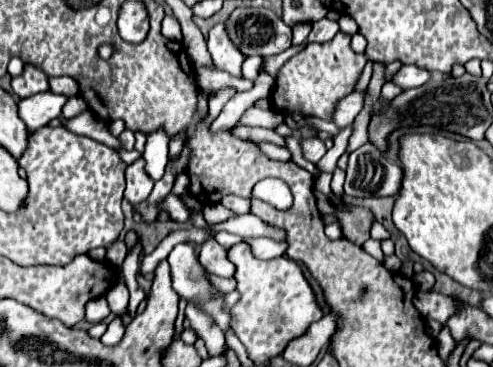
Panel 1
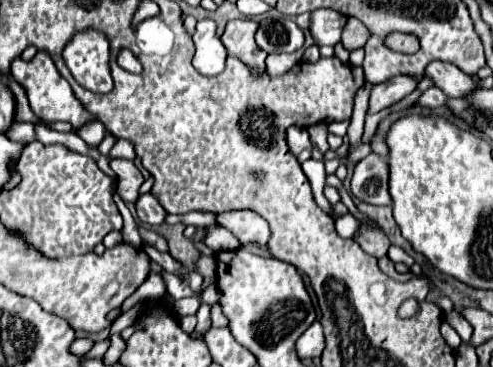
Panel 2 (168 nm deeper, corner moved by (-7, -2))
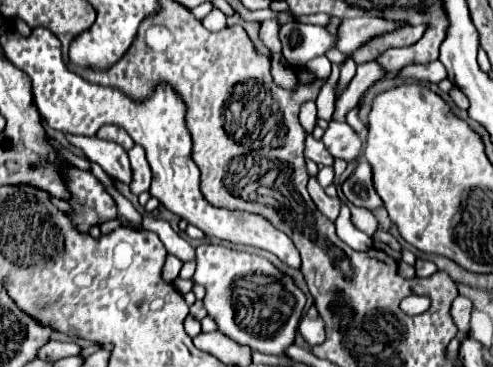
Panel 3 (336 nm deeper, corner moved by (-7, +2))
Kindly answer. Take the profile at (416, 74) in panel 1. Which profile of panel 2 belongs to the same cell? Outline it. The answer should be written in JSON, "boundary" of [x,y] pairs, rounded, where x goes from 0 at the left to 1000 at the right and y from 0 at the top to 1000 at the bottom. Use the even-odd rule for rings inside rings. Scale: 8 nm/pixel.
{"boundary":[[[903,166],[870,172],[862,188],[862,210],[870,210],[878,232],[890,237],[911,264],[947,264],[947,253],[955,253],[968,237],[955,204],[939,199],[935,188]]]}

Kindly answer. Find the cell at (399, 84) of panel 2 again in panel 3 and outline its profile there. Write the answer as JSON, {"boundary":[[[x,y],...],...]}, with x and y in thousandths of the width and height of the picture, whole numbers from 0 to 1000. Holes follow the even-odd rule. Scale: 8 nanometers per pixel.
{"boundary":[[[874,166],[862,177],[826,177],[813,188],[809,210],[838,210],[846,221],[870,221],[870,226],[890,226],[907,215],[907,188],[899,183],[895,166]]]}

